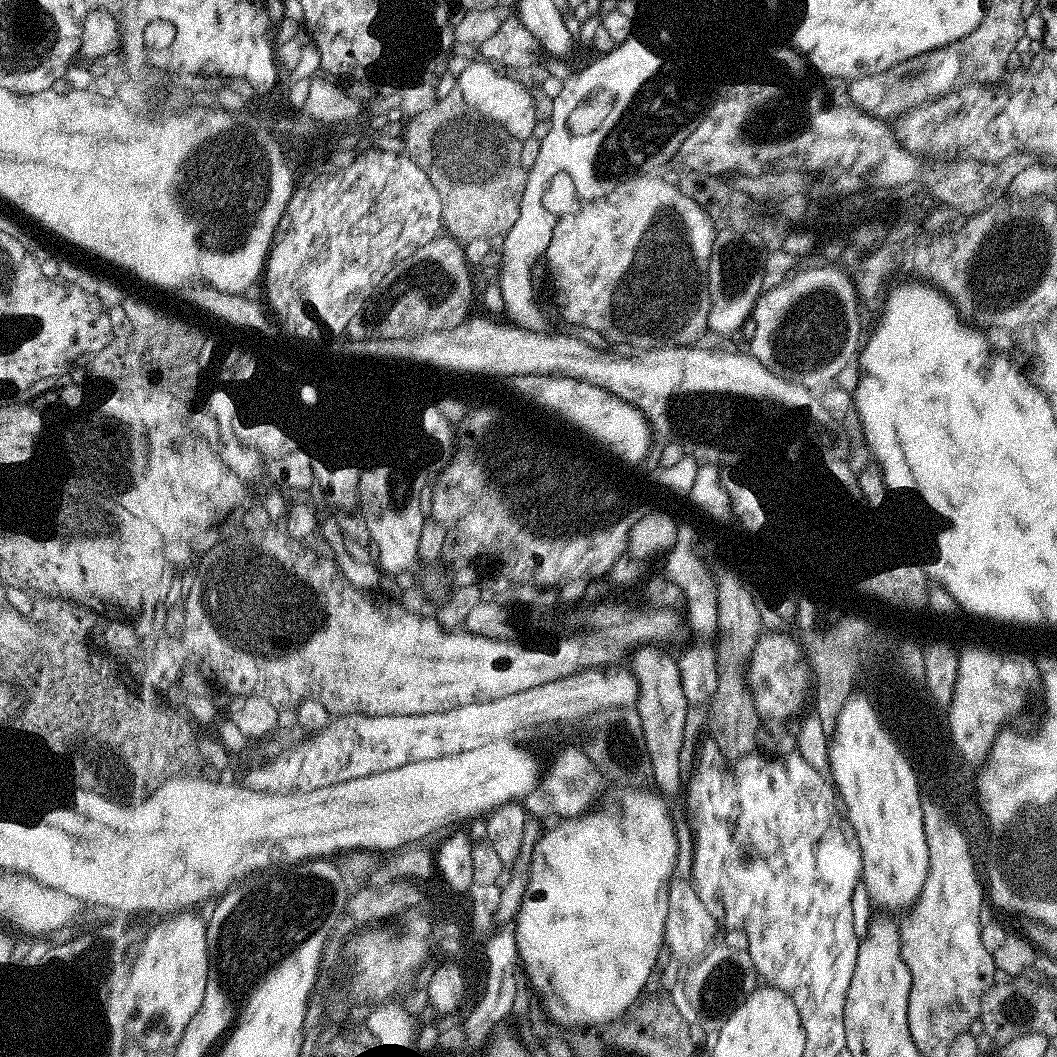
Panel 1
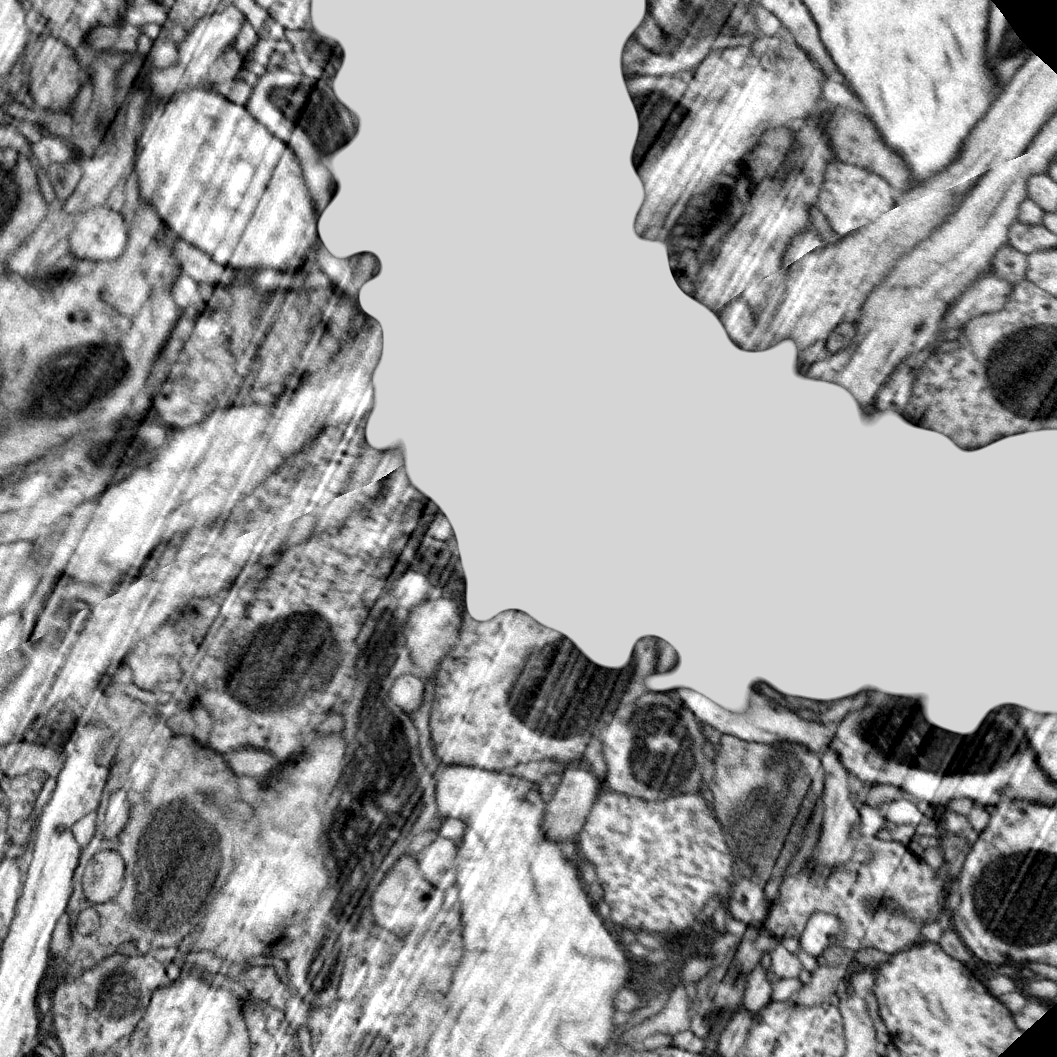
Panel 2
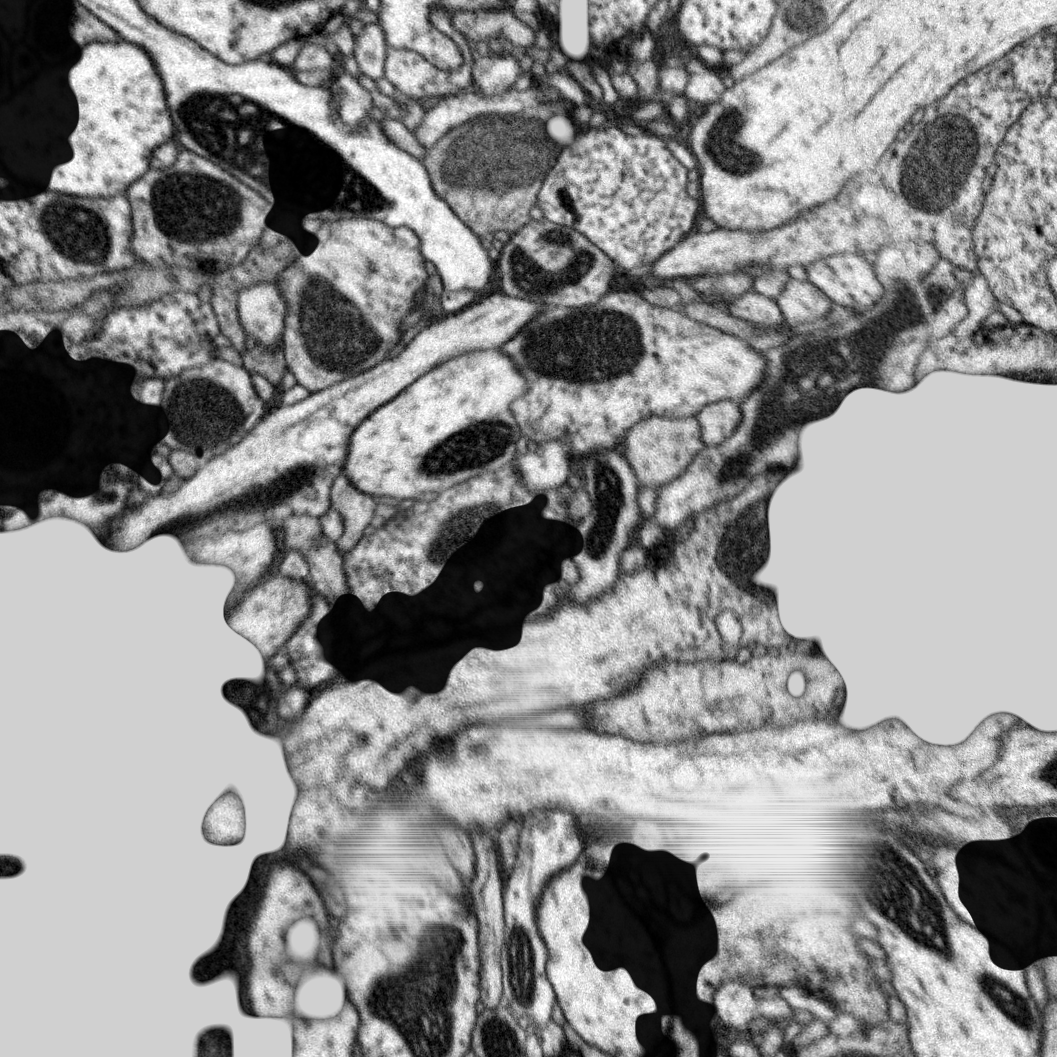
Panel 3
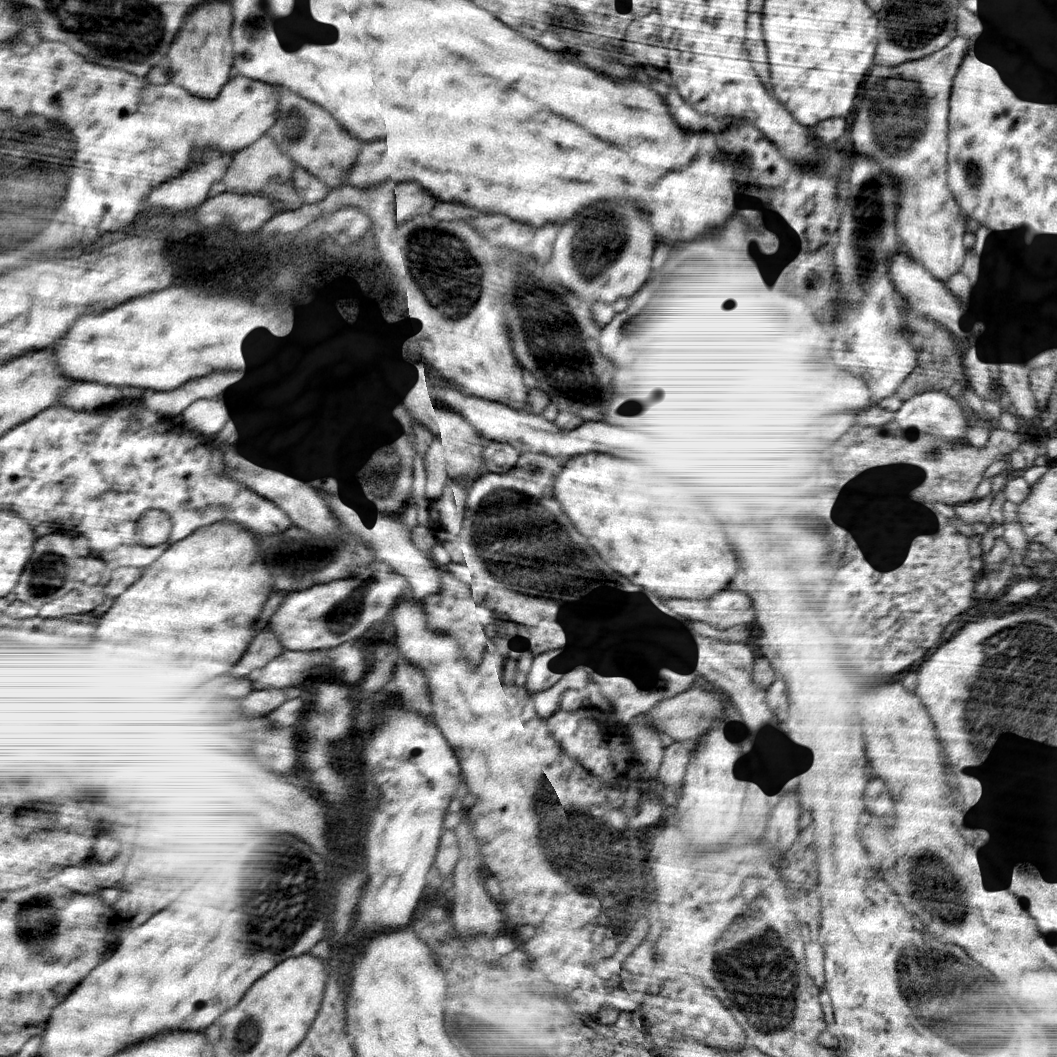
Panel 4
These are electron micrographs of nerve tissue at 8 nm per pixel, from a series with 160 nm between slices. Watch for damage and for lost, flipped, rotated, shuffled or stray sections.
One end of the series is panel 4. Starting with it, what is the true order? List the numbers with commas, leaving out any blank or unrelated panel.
4, 1, 3, 2

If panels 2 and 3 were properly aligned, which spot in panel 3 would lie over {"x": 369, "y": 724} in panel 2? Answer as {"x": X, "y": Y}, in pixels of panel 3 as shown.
{"x": 765, "y": 436}

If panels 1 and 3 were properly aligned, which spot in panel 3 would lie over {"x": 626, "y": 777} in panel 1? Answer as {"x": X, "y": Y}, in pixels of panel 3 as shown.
{"x": 519, "y": 823}

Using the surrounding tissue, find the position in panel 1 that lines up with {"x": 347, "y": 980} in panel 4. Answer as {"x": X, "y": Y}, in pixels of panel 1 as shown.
{"x": 177, "y": 880}

